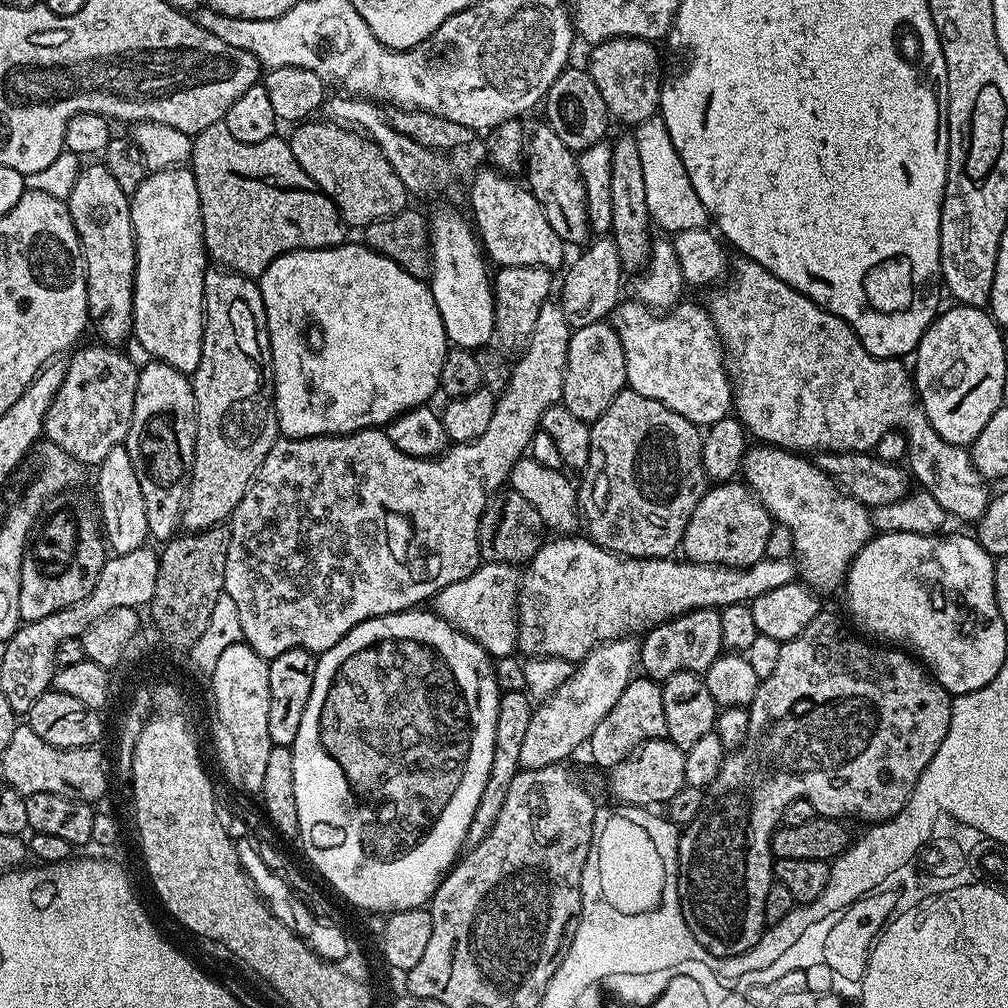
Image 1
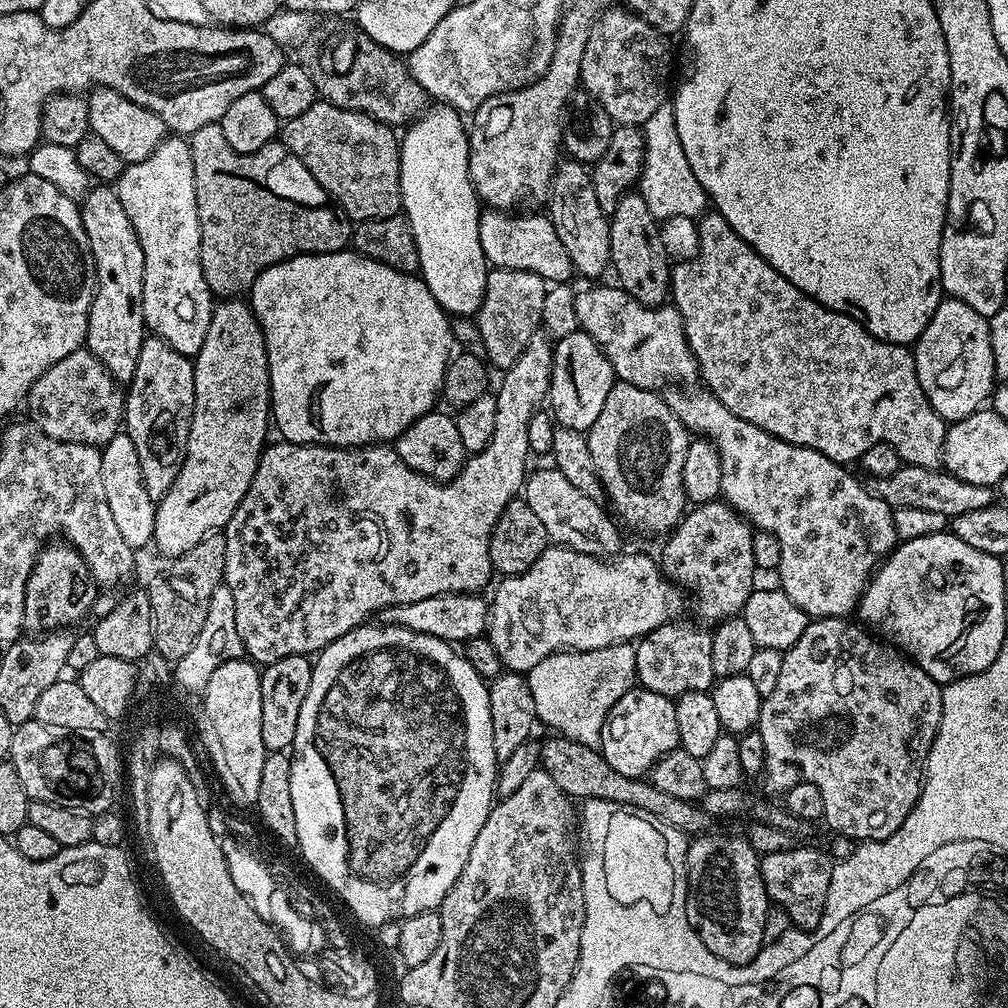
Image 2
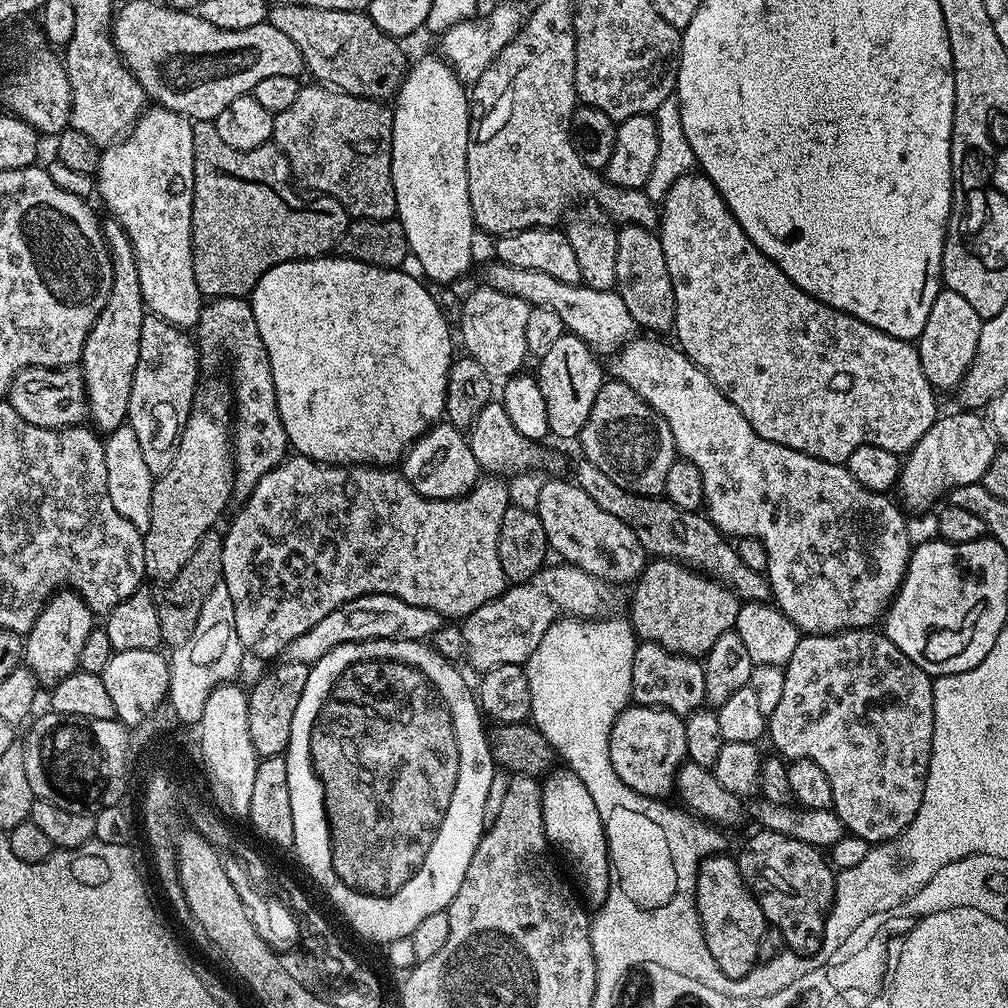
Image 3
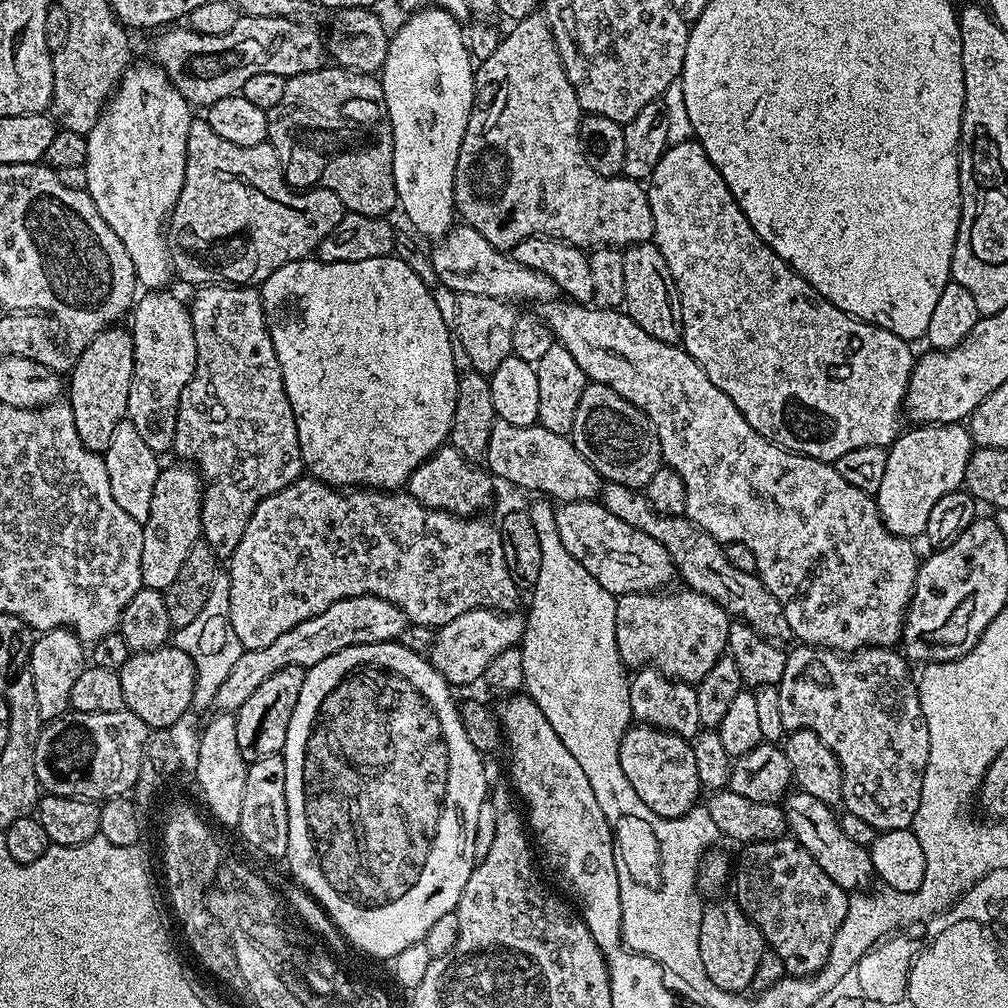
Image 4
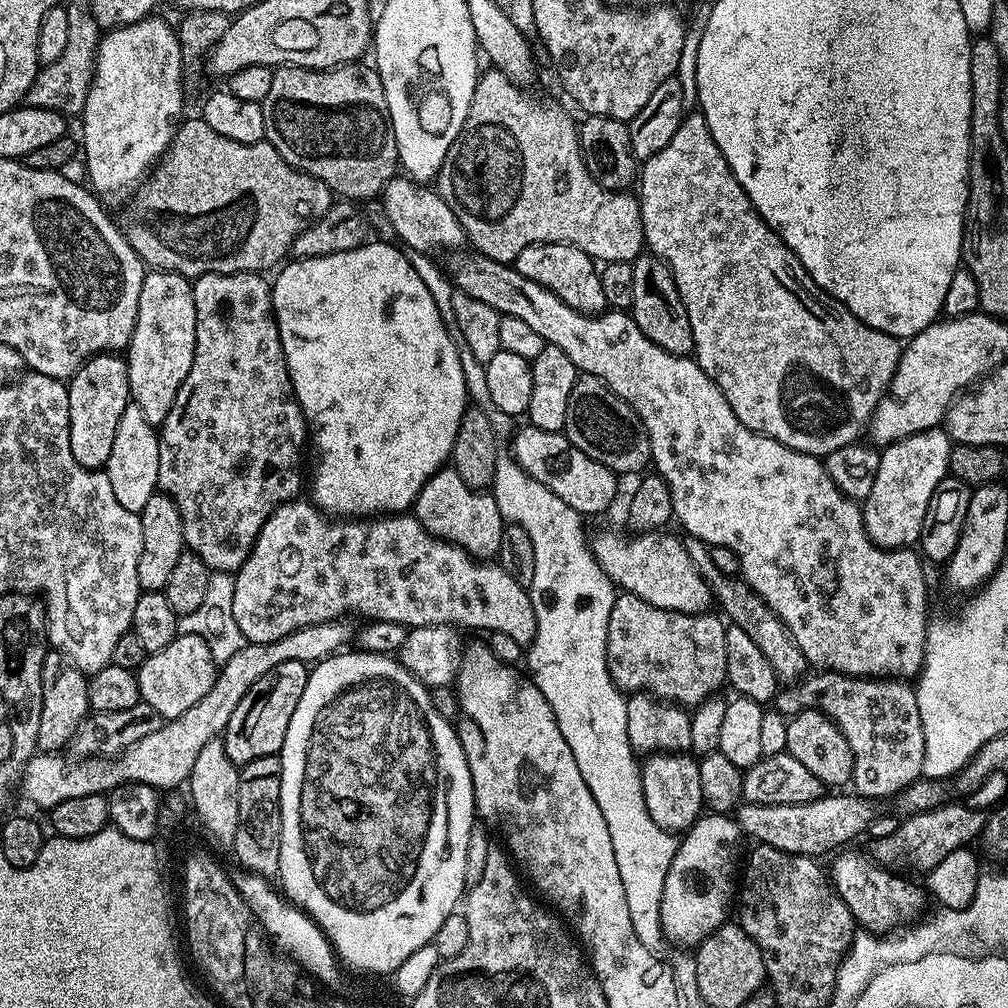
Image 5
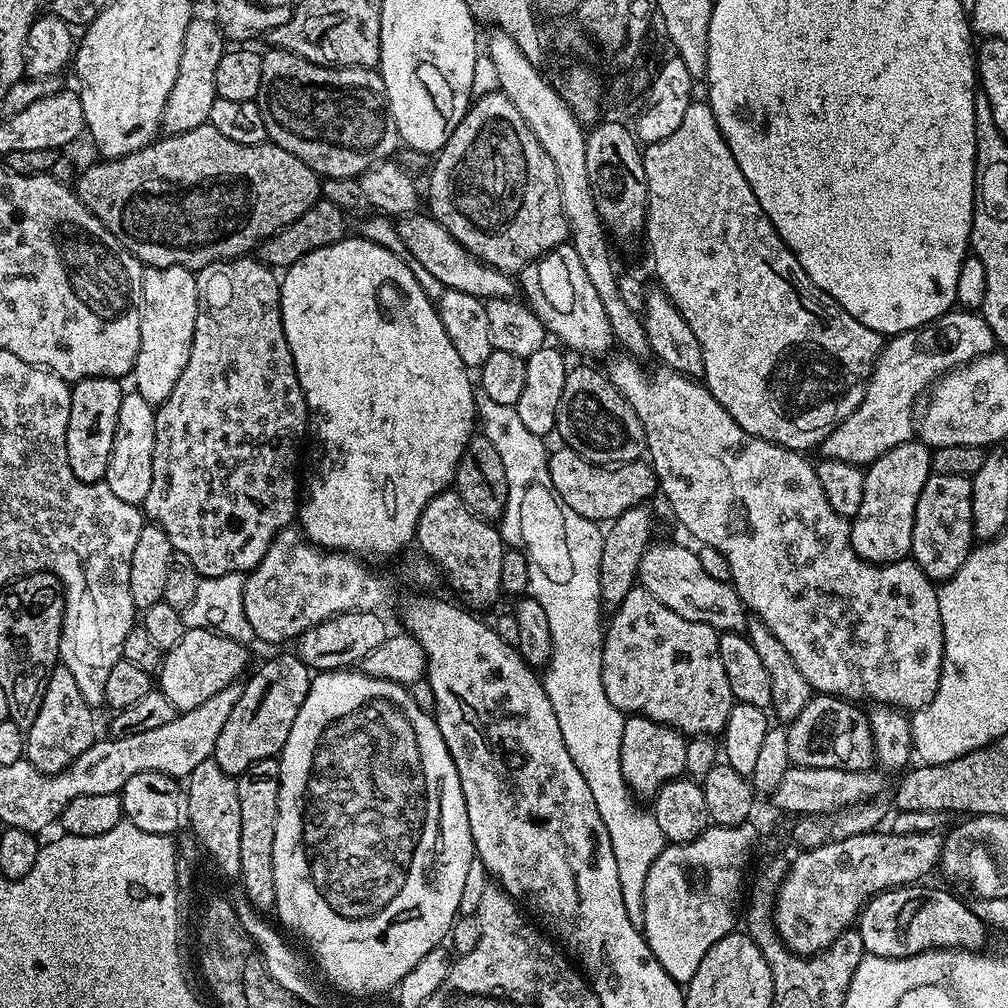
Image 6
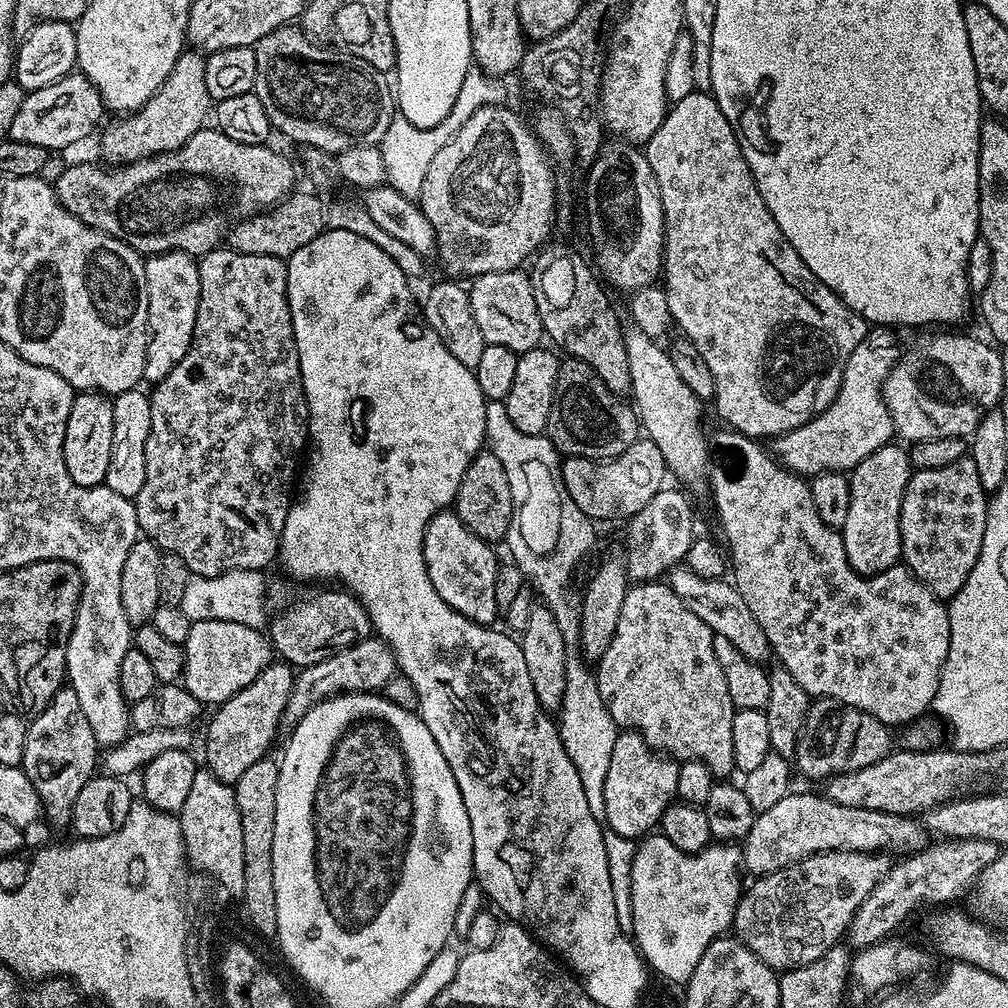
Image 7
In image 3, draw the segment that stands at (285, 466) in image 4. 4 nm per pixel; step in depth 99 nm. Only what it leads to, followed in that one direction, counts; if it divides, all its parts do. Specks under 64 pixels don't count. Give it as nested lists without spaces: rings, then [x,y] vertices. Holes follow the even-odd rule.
[[[220,296],[209,299],[200,311],[200,320],[194,329],[198,356],[205,369],[212,368],[224,355],[232,363],[230,387],[234,393],[234,475],[232,495],[243,502],[258,486],[258,482],[274,466],[289,455],[288,435],[278,414],[278,398],[274,390],[274,378],[270,370],[270,358],[266,346],[262,346],[262,334],[258,334],[258,322],[254,322],[254,310],[247,299]]]

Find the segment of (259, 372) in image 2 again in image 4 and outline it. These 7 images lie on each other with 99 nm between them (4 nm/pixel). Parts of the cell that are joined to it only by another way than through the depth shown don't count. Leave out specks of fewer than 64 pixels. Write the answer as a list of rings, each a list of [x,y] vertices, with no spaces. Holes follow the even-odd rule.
[[[180,466],[184,468],[168,468],[161,467],[158,474],[158,482],[154,482],[154,494],[150,498],[150,514],[146,518],[146,522],[142,525],[144,533],[142,534],[142,585],[145,588],[165,589],[170,586],[170,582],[174,582],[174,578],[178,578],[178,570],[182,570],[182,562],[186,562],[186,554],[190,554],[190,546],[194,546],[197,540],[201,539],[200,530],[200,498],[202,495],[202,481],[198,475],[197,469],[192,466]]]

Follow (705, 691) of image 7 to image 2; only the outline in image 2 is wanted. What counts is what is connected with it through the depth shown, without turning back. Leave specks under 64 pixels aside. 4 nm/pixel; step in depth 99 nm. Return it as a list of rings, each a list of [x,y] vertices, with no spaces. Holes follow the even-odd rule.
[[[717,498],[708,504],[695,505],[665,539],[669,540],[658,555],[660,571],[673,585],[692,591],[696,612],[702,619],[719,622],[743,613],[746,598],[750,598],[758,584],[753,531],[740,513]]]

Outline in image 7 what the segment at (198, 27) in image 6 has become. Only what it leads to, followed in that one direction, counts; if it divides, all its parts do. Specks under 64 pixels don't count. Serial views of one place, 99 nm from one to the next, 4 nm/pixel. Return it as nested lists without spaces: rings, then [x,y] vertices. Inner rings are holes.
[[[185,50],[180,53],[176,60],[174,70],[166,78],[166,82],[157,92],[150,97],[146,103],[136,112],[121,115],[104,133],[101,131],[100,152],[105,156],[107,163],[112,166],[123,166],[133,164],[139,160],[148,160],[152,156],[161,156],[164,152],[173,152],[182,147],[185,142],[201,128],[205,127],[207,118],[210,116],[210,97],[206,90],[206,66],[205,57],[196,50]]]

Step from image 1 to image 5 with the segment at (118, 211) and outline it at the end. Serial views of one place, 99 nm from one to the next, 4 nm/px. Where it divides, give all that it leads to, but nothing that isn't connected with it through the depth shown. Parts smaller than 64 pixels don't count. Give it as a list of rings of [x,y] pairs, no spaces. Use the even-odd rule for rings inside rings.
[[[101,354],[92,356],[67,381],[70,398],[70,451],[83,466],[100,470],[110,458],[110,449],[114,447],[114,430],[118,430],[118,418],[122,418],[122,410],[130,403],[128,395],[128,361],[120,354]]]

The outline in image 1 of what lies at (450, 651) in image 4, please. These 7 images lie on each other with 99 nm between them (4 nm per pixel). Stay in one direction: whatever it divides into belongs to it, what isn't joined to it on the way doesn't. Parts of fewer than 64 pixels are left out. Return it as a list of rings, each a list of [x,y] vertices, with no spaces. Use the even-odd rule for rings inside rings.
[[[564,534],[558,540],[545,539],[538,554],[529,560],[520,581],[520,602],[516,609],[518,621],[518,648],[525,657],[543,658],[553,656],[563,660],[579,662],[585,656],[606,643],[629,634],[639,633],[657,624],[663,624],[681,616],[683,612],[693,612],[699,608],[725,608],[728,604],[742,604],[774,590],[777,586],[793,583],[798,576],[798,565],[792,558],[762,559],[754,566],[727,568],[724,564],[675,564],[675,559],[629,560],[607,552],[580,534]]]

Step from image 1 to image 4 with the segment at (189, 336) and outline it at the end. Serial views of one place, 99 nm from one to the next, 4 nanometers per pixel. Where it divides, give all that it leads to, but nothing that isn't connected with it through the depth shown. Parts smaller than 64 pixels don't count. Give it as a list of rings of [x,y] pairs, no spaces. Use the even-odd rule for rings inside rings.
[[[136,64],[124,69],[124,74],[116,85],[115,92],[108,97],[108,103],[100,112],[100,117],[86,135],[86,191],[98,214],[118,234],[118,242],[126,246],[130,262],[134,262],[136,279],[144,290],[164,290],[169,287],[168,279],[174,276],[171,253],[168,252],[166,225],[169,223],[172,208],[182,194],[186,178],[186,142],[194,119],[193,105],[170,82],[159,64]]]

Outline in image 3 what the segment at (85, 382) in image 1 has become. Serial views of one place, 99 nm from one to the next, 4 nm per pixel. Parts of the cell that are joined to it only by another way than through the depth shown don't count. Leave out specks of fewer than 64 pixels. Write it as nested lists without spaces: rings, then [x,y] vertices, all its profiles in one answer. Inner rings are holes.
[[[79,367],[23,368],[12,379],[6,397],[14,411],[26,422],[43,428],[74,428],[89,419],[88,395],[84,389],[84,374]]]

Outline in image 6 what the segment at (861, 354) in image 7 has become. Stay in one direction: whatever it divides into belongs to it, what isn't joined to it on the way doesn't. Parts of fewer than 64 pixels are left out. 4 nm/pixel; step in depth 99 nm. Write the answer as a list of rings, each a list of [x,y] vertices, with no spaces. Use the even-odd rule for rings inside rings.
[[[953,310],[942,314],[937,320],[931,320],[920,328],[909,332],[899,332],[881,347],[876,357],[875,367],[865,386],[865,396],[861,404],[845,421],[832,428],[822,443],[823,455],[829,460],[841,460],[867,466],[882,454],[894,450],[894,446],[905,444],[913,439],[918,428],[918,404],[916,399],[923,397],[941,376],[951,372],[961,364],[969,364],[974,358],[985,356],[997,347],[994,334],[990,334],[990,326],[986,326],[984,317],[976,310]]]

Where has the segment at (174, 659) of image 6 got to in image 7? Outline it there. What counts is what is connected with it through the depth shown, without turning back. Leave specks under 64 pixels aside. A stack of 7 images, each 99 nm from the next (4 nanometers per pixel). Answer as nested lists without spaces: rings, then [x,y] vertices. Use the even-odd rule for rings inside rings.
[[[194,620],[190,638],[186,638],[182,647],[183,686],[204,706],[225,704],[234,694],[238,694],[238,690],[250,686],[250,682],[254,682],[254,678],[258,678],[264,667],[274,660],[274,649],[269,637],[259,628],[242,626],[242,622]]]

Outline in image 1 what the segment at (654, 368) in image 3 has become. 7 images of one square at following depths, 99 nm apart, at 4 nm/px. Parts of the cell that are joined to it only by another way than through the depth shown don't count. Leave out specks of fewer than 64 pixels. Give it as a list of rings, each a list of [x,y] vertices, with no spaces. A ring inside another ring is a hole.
[[[771,446],[749,447],[744,454],[742,463],[742,480],[755,492],[764,509],[771,514],[773,521],[785,524],[794,534],[794,559],[798,565],[799,575],[803,583],[813,592],[825,594],[832,592],[845,583],[848,567],[854,558],[868,545],[874,535],[873,513],[862,502],[849,496],[832,477],[820,469],[819,463],[812,464],[807,455],[797,454],[787,448]]]

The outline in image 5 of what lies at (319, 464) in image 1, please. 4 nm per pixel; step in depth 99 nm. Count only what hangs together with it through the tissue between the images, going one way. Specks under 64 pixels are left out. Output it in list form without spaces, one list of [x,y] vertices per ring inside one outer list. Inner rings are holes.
[[[307,499],[288,500],[282,506],[278,506],[274,510],[274,514],[270,514],[270,518],[266,518],[246,562],[242,562],[242,566],[236,569],[234,575],[236,577],[234,582],[234,622],[238,622],[238,630],[242,630],[245,641],[250,644],[274,642],[278,638],[286,638],[286,634],[294,634],[294,630],[299,628],[338,620],[352,614],[348,612],[362,612],[368,616],[366,618],[398,622],[409,630],[431,624],[447,624],[459,626],[461,629],[485,628],[485,633],[488,634],[493,632],[510,634],[510,638],[514,638],[522,646],[531,644],[536,633],[534,606],[531,598],[528,597],[527,588],[518,586],[518,582],[514,582],[514,578],[510,578],[510,574],[506,574],[506,570],[501,568],[499,563],[478,560],[466,550],[431,536],[412,514],[381,514],[375,518],[336,518],[331,520]]]

